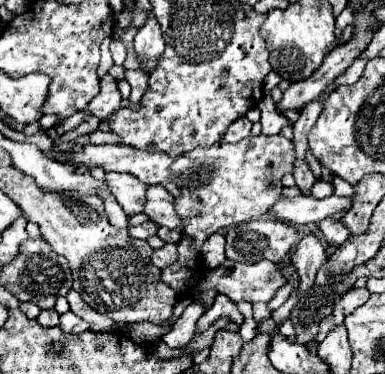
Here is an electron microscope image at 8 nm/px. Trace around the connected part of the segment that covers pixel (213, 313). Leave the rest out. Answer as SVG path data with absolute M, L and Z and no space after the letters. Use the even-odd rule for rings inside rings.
M216 295L216 299L214 299L214 305L202 315L202 319L198 321L198 333L202 333L202 331L206 331L218 317L228 317L228 319L232 319L234 323L242 323L244 321L244 317L242 317L242 313L238 311L238 307L236 307L236 303L231 301L228 297L224 297L224 295Z

